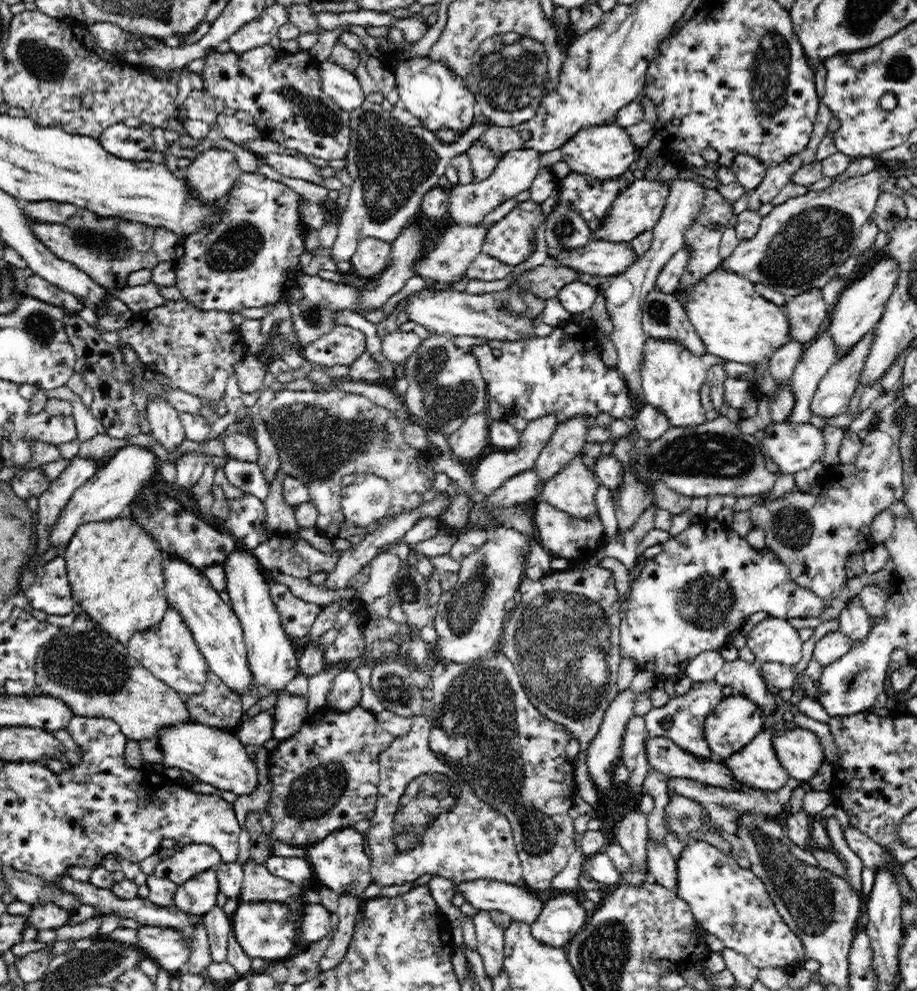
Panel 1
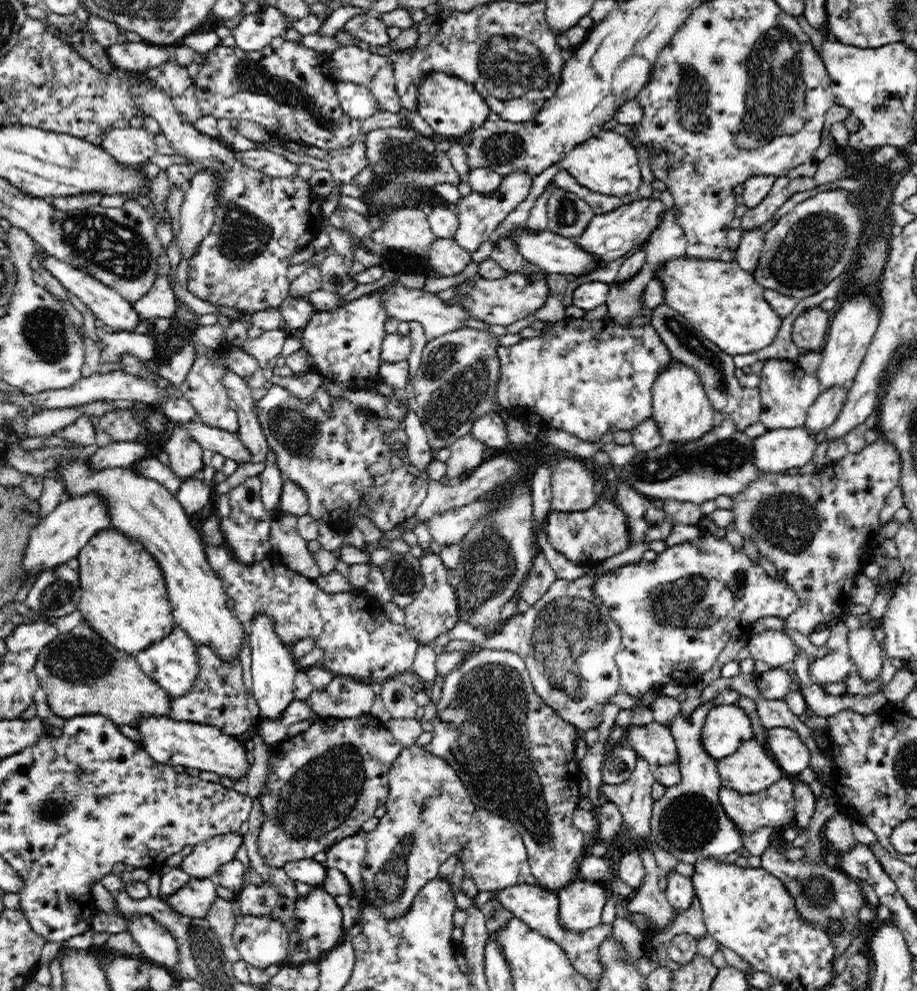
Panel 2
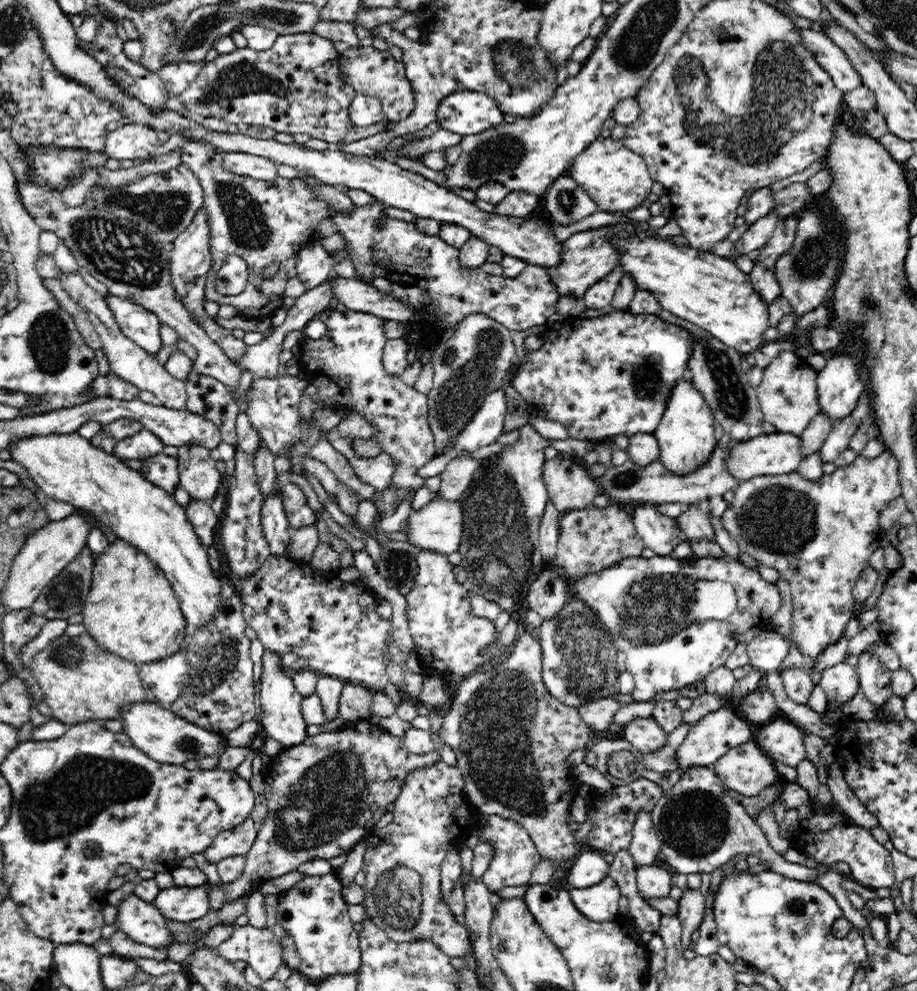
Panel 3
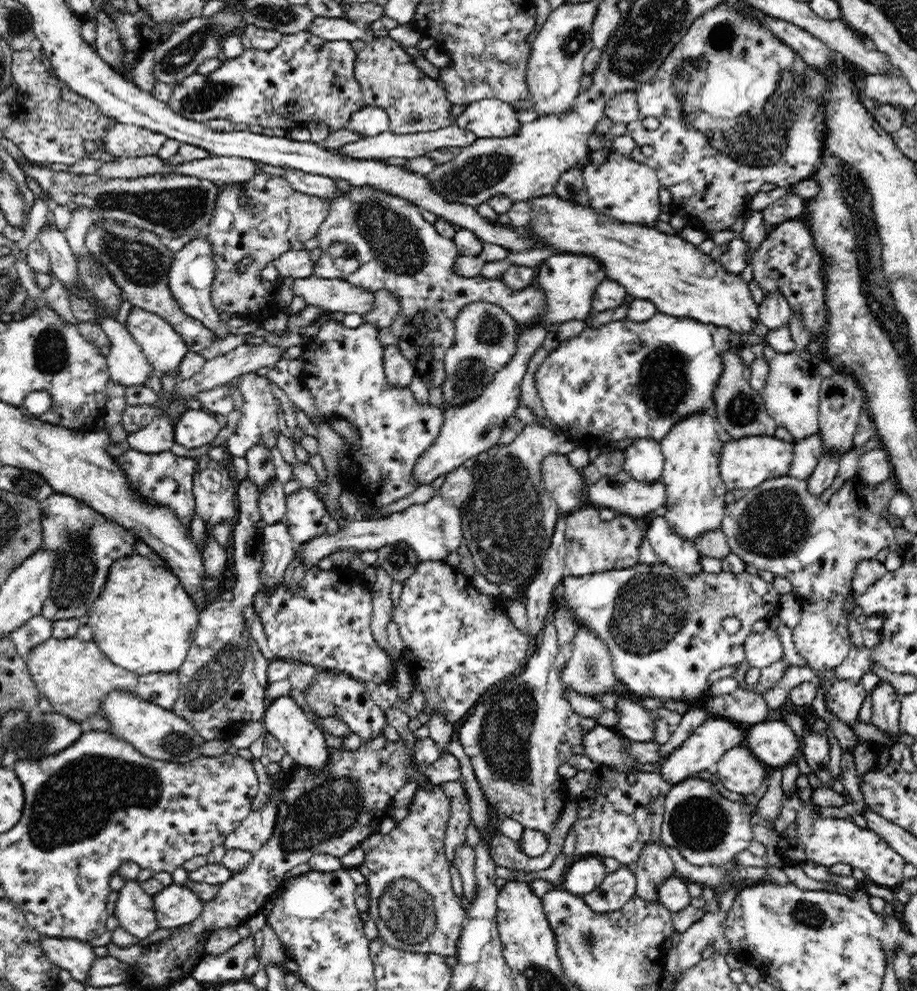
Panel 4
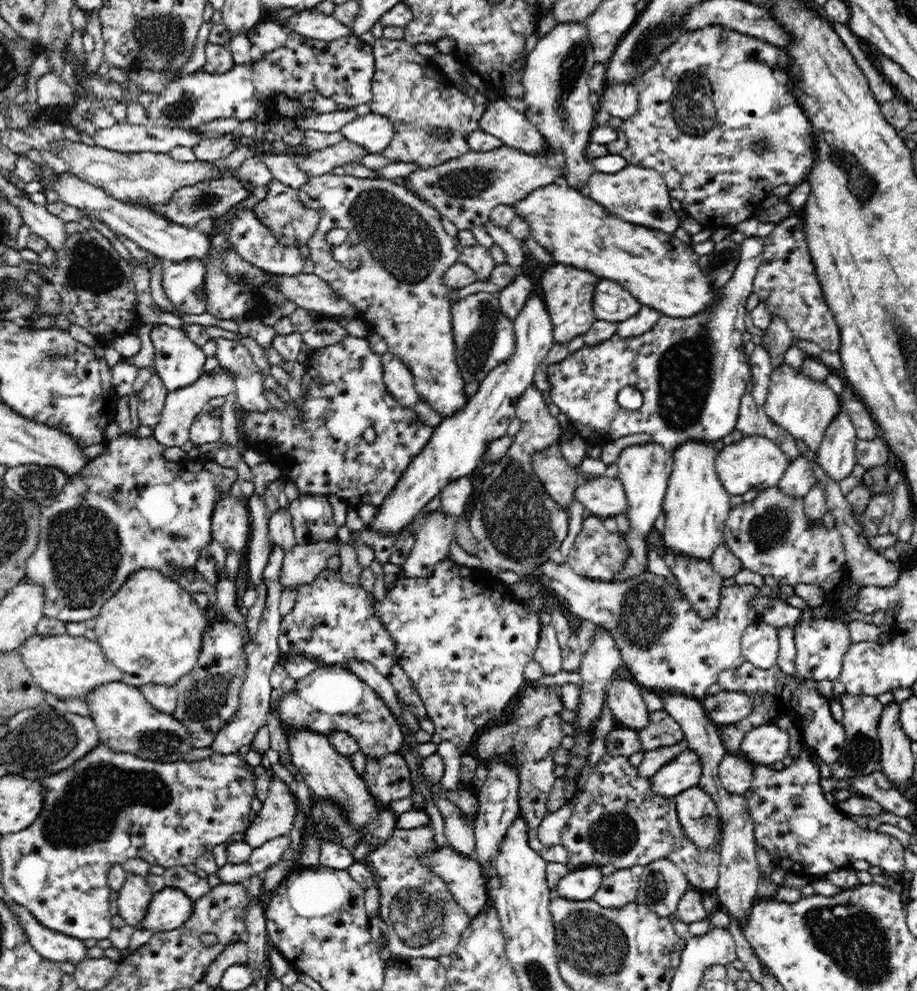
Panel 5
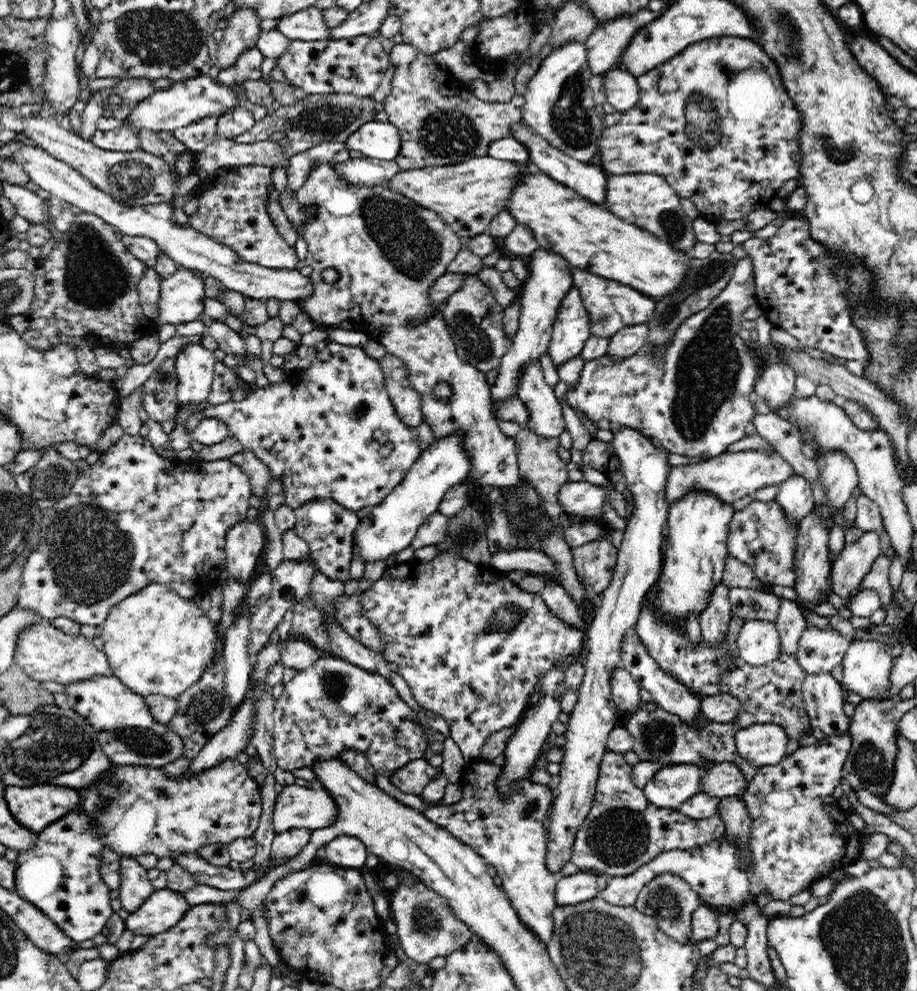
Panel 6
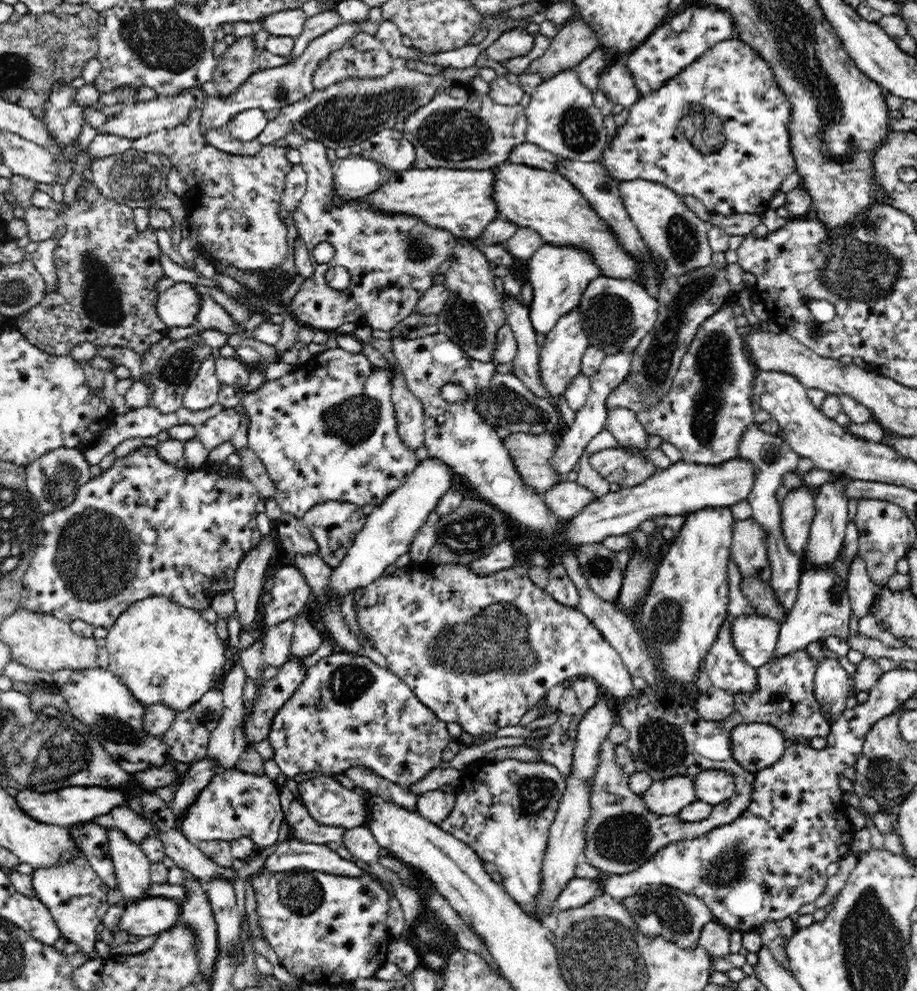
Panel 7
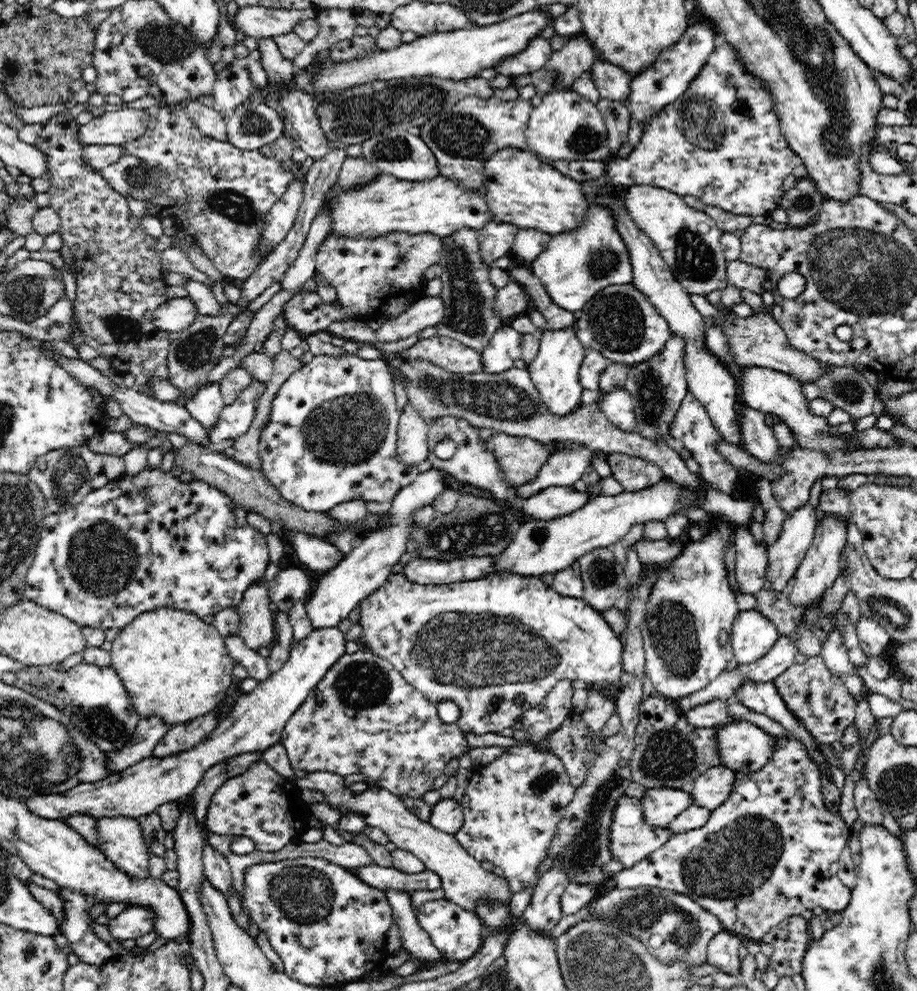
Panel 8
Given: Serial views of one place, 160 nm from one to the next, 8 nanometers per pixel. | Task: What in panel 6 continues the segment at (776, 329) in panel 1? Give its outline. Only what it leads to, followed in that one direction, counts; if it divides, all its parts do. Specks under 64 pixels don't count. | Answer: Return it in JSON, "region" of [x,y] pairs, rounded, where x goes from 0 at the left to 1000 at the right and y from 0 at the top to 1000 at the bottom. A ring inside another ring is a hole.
{"region":[[[581,171],[567,178],[554,204],[552,212],[564,225],[578,230],[588,251],[611,257],[624,269],[691,291],[713,303],[733,299],[747,285],[754,256],[738,254],[724,242],[677,222],[593,174]]]}

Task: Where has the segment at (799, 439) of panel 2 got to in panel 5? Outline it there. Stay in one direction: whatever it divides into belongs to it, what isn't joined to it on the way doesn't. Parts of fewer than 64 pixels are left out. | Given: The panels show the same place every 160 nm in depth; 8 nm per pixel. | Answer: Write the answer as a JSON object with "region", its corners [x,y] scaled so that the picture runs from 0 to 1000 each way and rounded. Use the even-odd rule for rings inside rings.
{"region":[[[811,440],[810,443],[792,449],[781,460],[781,478],[792,497],[798,501],[814,498],[818,493],[833,495],[848,489],[859,472],[862,463],[846,446],[832,440]]]}

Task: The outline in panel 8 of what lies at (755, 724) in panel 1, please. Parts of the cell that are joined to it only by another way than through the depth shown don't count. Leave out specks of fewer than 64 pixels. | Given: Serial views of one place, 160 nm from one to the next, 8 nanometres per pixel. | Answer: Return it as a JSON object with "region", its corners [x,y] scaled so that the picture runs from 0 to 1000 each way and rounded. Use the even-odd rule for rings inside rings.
{"region":[[[708,795],[699,805],[704,830],[712,836],[727,836],[755,811],[755,802],[746,796]]]}

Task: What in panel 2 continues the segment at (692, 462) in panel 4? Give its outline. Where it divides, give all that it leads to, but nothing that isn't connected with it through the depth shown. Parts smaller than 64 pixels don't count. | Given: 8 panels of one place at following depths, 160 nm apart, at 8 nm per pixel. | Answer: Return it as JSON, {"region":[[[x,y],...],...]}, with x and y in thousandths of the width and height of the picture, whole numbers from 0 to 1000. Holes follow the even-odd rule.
{"region":[[[731,364],[731,367],[718,376],[712,385],[710,397],[712,404],[710,421],[715,425],[723,445],[759,444],[767,438],[774,436],[779,430],[779,411],[771,401],[761,376],[752,368],[748,368],[744,364]]]}

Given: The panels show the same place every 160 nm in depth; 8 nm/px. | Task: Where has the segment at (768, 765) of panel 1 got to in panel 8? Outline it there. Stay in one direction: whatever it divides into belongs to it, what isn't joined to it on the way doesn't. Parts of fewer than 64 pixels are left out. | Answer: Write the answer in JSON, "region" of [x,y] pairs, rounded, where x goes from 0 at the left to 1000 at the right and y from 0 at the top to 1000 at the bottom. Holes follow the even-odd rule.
{"region":[[[787,772],[770,777],[752,792],[756,811],[778,818],[794,807],[805,784],[805,781]]]}

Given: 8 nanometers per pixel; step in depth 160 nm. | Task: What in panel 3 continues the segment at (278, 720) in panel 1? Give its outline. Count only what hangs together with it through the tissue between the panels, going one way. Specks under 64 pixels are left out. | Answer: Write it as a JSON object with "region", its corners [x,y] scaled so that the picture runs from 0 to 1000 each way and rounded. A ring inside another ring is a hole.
{"region":[[[377,688],[371,700],[369,725],[375,728],[396,726],[405,719],[407,700],[405,694]]]}

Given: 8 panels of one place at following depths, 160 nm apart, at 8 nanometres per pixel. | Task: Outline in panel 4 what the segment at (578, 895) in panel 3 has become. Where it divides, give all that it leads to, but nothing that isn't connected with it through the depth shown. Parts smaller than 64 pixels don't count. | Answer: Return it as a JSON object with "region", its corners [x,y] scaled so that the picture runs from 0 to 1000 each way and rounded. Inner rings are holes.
{"region":[[[685,873],[662,881],[661,886],[635,908],[648,919],[661,922],[678,916],[694,900],[692,882]]]}

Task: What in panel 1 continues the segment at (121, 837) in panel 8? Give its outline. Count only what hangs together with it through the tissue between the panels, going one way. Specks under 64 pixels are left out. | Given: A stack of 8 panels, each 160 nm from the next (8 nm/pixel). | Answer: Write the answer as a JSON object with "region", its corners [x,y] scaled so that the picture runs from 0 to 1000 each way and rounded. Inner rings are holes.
{"region":[[[153,934],[149,936],[150,949],[148,957],[172,973],[174,978],[188,984],[194,984],[206,971],[207,956],[196,939],[185,935]]]}

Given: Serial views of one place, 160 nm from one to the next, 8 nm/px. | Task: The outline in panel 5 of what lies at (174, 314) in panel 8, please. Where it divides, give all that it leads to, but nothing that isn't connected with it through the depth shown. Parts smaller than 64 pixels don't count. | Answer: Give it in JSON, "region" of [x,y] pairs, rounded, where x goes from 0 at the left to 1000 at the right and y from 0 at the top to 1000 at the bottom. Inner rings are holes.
{"region":[[[216,260],[181,265],[177,288],[191,313],[201,317],[226,315],[225,264]]]}

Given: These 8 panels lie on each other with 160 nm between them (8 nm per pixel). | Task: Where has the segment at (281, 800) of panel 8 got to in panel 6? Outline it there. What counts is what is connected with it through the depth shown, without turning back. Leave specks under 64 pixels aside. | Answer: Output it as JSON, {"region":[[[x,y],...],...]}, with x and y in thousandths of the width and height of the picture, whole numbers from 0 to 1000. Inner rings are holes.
{"region":[[[257,766],[244,767],[216,781],[183,784],[178,775],[130,773],[120,771],[120,779],[106,790],[84,796],[86,812],[74,821],[39,842],[36,855],[20,859],[16,878],[16,899],[55,928],[82,952],[109,942],[120,928],[119,894],[109,880],[109,860],[119,856],[133,864],[168,862],[172,866],[192,868],[196,862],[215,862],[225,852],[251,852],[263,845],[276,845],[285,825],[285,791]]]}

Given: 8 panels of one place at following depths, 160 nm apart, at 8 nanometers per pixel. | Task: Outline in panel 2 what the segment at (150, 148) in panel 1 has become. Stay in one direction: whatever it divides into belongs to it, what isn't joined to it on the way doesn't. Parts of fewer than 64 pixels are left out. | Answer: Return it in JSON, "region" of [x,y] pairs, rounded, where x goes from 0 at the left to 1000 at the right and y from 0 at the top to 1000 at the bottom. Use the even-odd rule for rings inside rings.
{"region":[[[150,124],[137,129],[125,127],[116,133],[109,146],[130,164],[153,165],[170,157],[168,137]]]}

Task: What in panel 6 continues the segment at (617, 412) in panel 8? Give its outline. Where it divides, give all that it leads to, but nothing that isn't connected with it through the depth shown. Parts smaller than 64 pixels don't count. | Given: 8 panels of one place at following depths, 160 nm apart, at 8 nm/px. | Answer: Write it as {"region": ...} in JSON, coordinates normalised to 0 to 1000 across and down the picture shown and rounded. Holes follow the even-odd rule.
{"region":[[[676,432],[668,437],[670,456],[677,466],[678,484],[690,501],[689,521],[684,525],[673,566],[665,589],[655,597],[656,609],[649,616],[644,629],[638,636],[637,684],[630,695],[630,708],[622,720],[616,740],[610,791],[601,815],[598,836],[595,873],[605,883],[622,869],[630,834],[639,827],[652,795],[655,769],[662,758],[665,739],[675,730],[676,718],[666,700],[665,682],[676,672],[676,654],[683,642],[692,634],[700,606],[713,593],[722,575],[722,535],[727,530],[730,509],[726,506],[726,488],[731,472],[728,456],[713,448],[711,442],[690,432]]]}

